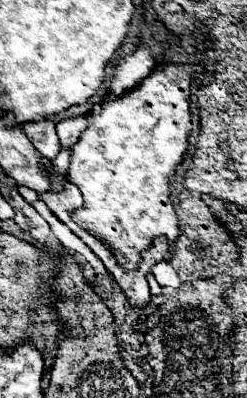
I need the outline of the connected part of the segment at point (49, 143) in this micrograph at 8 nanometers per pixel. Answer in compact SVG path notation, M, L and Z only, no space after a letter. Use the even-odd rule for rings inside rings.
M37 121L37 123L25 123L23 125L25 135L29 141L35 145L35 149L45 157L45 159L55 159L59 153L59 137L55 133L55 125L51 121Z

